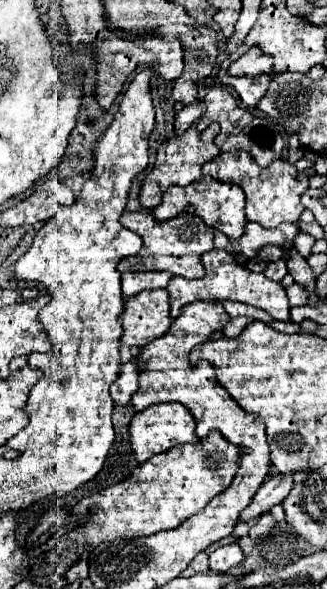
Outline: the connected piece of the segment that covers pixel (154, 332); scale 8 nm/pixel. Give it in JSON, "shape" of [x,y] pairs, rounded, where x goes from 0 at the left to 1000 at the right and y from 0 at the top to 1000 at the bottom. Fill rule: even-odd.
{"shape":[[[508,489],[440,492],[410,506],[379,513],[379,530],[367,533],[373,550],[373,584],[385,587],[446,587],[453,581],[508,567],[526,550],[514,537],[514,496]]]}

